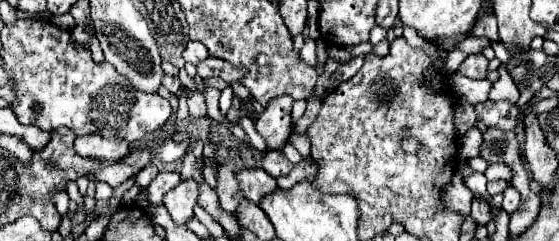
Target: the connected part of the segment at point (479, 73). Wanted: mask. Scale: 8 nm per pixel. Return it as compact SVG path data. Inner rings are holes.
M470 54L464 64L460 66L460 70L464 76L474 78L474 80L482 80L488 74L488 60L482 54Z

